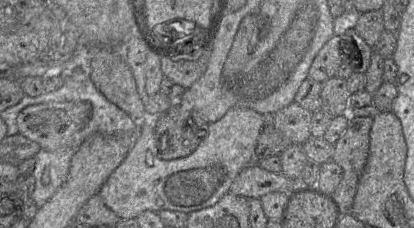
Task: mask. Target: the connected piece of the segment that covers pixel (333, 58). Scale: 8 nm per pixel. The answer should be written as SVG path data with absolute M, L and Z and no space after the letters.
M333 35L320 49L314 58L308 72L308 78L317 82L336 77L341 60L341 36Z

